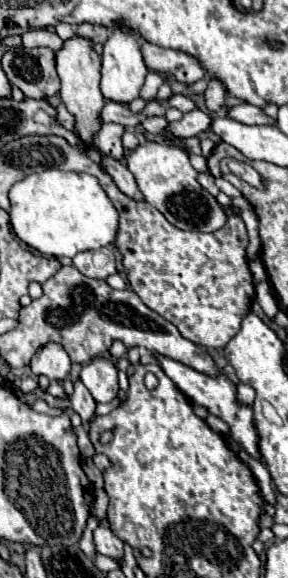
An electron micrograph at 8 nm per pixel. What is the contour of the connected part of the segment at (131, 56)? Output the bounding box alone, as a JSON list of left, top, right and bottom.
[102,26,148,104]

